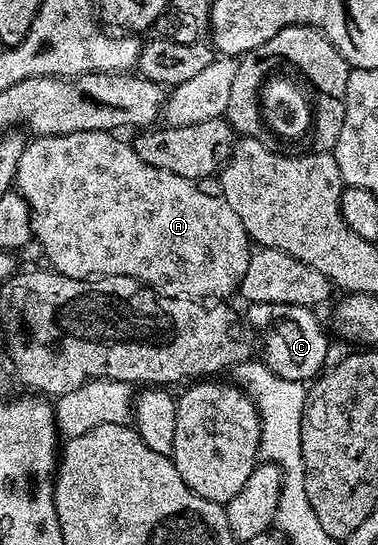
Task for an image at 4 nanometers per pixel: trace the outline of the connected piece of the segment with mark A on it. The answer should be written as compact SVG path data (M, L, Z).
M84 130L60 134L59 136L39 136L31 139L26 145L24 154L20 154L18 174L16 177L16 191L26 199L30 207L30 226L33 239L38 240L44 255L50 259L49 267L55 272L64 274L68 278L88 280L100 276L131 276L153 288L160 296L184 296L187 298L226 298L229 292L239 291L244 270L248 270L248 262L252 251L250 235L244 230L244 222L232 206L222 199L221 195L205 192L202 186L188 178L180 178L168 170L160 170L156 166L148 166L137 156L133 147L122 140L117 140L113 131Z

